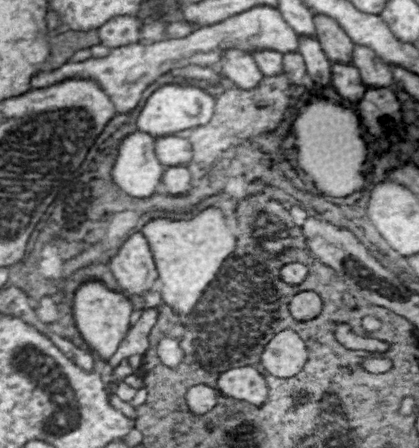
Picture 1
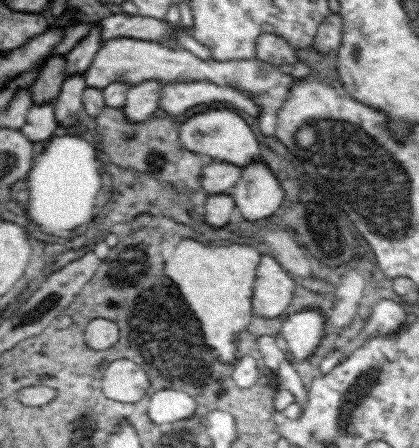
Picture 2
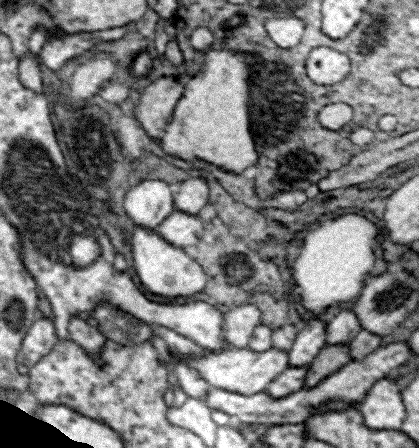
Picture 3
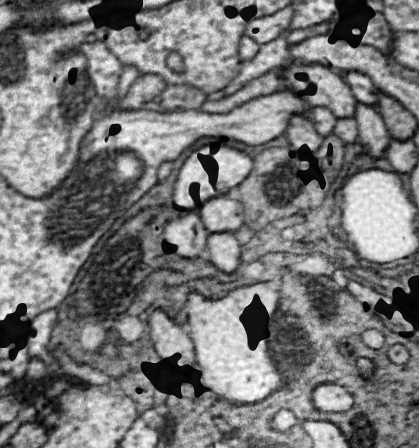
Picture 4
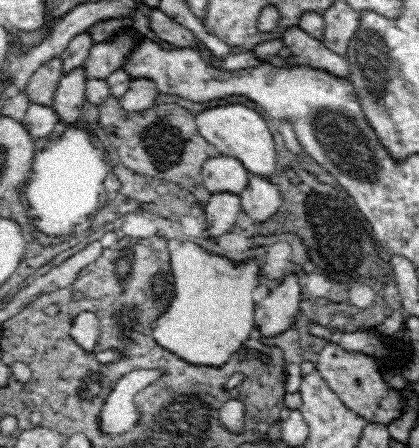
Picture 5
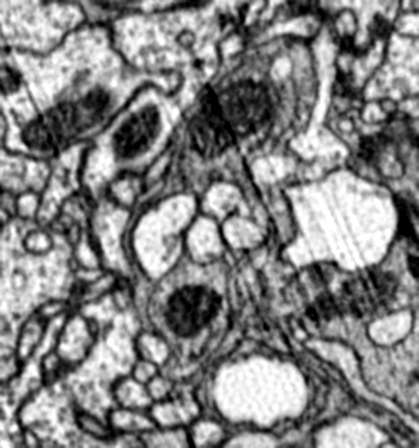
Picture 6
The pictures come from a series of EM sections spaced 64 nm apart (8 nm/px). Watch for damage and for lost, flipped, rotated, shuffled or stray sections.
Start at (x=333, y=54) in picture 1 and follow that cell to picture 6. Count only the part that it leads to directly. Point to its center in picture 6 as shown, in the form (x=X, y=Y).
(x=173, y=443)

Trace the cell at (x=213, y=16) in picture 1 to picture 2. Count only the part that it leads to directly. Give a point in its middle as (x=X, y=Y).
(x=146, y=29)

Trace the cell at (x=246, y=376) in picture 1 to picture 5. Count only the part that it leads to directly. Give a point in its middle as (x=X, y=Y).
(x=119, y=414)

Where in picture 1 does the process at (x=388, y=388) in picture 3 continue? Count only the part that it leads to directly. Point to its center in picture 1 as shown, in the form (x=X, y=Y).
(x=403, y=17)

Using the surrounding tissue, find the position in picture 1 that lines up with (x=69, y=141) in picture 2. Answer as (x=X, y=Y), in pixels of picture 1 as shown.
(x=323, y=110)

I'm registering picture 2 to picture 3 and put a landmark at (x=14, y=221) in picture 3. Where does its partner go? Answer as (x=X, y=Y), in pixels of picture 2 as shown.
(x=381, y=147)

